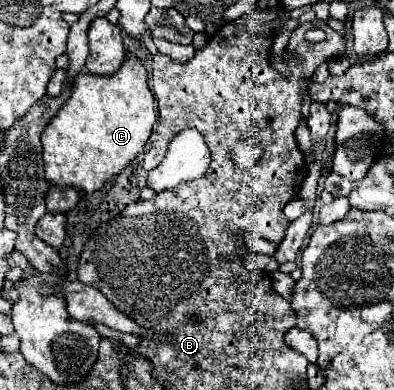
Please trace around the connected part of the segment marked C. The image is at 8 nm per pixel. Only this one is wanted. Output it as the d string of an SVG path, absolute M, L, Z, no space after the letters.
M126 57L120 71L110 77L80 73L74 93L42 133L42 157L48 183L72 187L92 195L136 159L156 123L156 101L148 89L146 69L136 57Z

